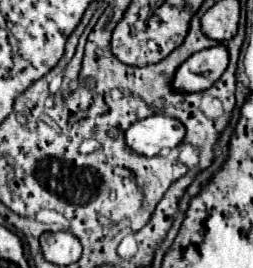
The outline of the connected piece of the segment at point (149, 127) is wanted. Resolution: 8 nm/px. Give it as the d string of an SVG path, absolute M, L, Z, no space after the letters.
M152 115L132 123L126 133L126 147L138 155L158 155L162 149L172 149L182 143L186 129L180 121L168 115Z

